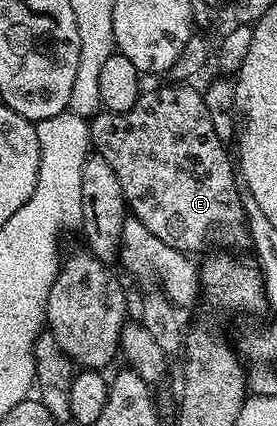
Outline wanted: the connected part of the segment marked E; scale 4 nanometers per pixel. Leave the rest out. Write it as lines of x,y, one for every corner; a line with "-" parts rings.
173,82
168,86
170,88
157,88
154,92
142,91
135,106
126,112
98,112
89,120
89,138
92,151
105,158
114,170
128,201
128,211
143,222
159,242
180,252
194,254
216,240
225,240
240,232
242,235
247,223
239,200
241,188
234,157
231,152
229,157
226,141
215,134
204,95
198,89
196,92
189,82

